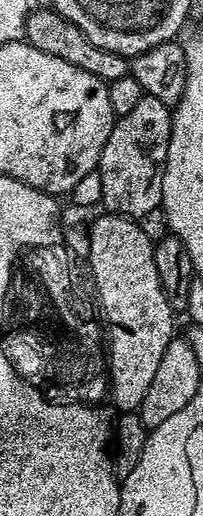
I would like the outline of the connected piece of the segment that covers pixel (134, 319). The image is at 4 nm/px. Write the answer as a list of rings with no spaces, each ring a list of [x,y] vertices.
[[[104,212],[101,215],[92,226],[92,239],[88,242],[88,262],[92,265],[91,281],[98,287],[98,306],[102,311],[103,321],[105,323],[108,321],[112,325],[106,330],[107,337],[108,334],[112,337],[112,346],[110,342],[110,349],[106,354],[106,365],[110,371],[110,397],[117,411],[136,412],[142,404],[142,396],[146,396],[154,380],[154,372],[158,372],[162,352],[166,352],[166,348],[173,340],[174,311],[166,300],[158,268],[154,264],[156,247],[146,236],[146,232],[142,232],[139,221],[111,212]]]

